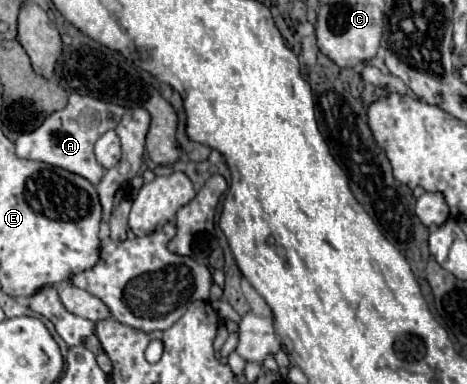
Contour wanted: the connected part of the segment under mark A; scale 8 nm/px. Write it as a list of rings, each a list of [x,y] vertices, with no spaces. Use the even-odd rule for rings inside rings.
[[[74,92],[64,110],[50,114],[46,118],[46,122],[32,134],[20,134],[16,138],[16,154],[20,158],[40,160],[40,162],[64,168],[72,174],[84,176],[92,184],[98,184],[104,170],[102,170],[102,166],[98,166],[98,162],[94,158],[94,144],[106,130],[116,128],[122,114],[124,114],[124,108],[118,104],[104,102],[104,100],[98,100],[92,96],[80,96]]]

